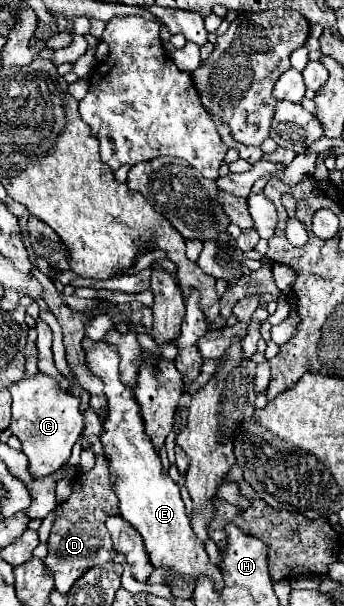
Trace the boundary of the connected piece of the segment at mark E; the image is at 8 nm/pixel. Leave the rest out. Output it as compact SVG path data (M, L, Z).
M85 337L81 341L85 351L87 367L105 383L105 395L109 401L109 415L103 423L101 443L107 451L111 465L111 475L115 479L115 489L119 497L121 517L131 523L145 541L145 551L155 567L169 567L175 573L183 573L185 579L197 579L199 575L209 575L217 583L217 589L223 585L221 569L209 563L203 541L195 535L191 519L185 511L185 503L179 493L179 485L163 471L161 459L153 449L151 437L145 431L145 421L141 417L141 405L135 399L133 389L121 381L119 371L119 353L117 347L105 339L93 341Z

